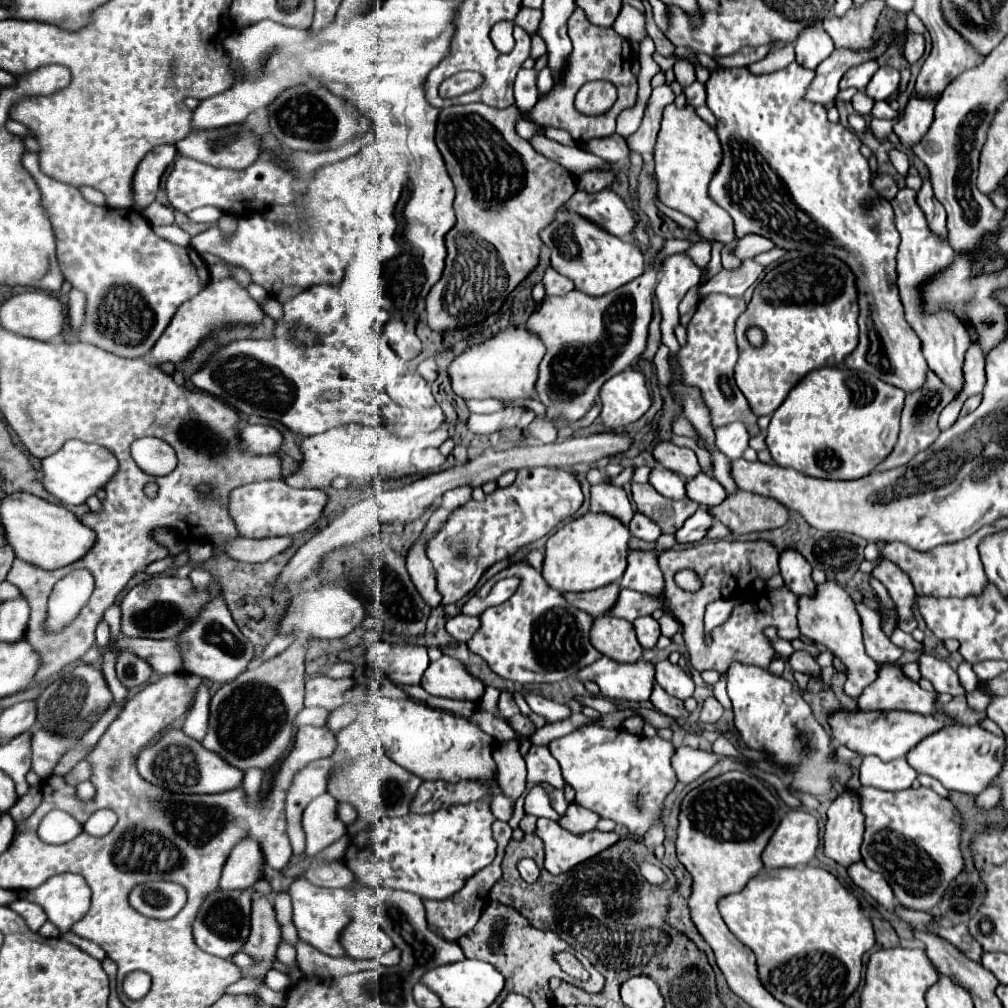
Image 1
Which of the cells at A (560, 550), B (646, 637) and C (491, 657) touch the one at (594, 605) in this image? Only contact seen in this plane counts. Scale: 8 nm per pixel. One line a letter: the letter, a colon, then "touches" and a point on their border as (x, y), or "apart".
A: touches (591, 589)
B: apart
C: touches (576, 607)

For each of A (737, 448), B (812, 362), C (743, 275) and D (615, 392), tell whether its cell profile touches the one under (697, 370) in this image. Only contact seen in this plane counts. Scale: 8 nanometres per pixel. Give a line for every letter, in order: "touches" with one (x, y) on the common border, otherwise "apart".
A: touches (735, 422)
B: touches (735, 365)
C: touches (720, 293)
D: apart

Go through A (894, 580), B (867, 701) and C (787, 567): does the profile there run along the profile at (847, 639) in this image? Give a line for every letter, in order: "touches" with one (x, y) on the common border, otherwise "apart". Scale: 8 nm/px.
A: apart
B: touches (870, 683)
C: touches (807, 594)

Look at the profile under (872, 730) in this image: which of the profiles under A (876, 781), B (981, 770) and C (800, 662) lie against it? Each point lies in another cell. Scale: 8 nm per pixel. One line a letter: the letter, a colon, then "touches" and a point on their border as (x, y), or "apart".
A: touches (883, 759)
B: touches (924, 739)
C: apart

